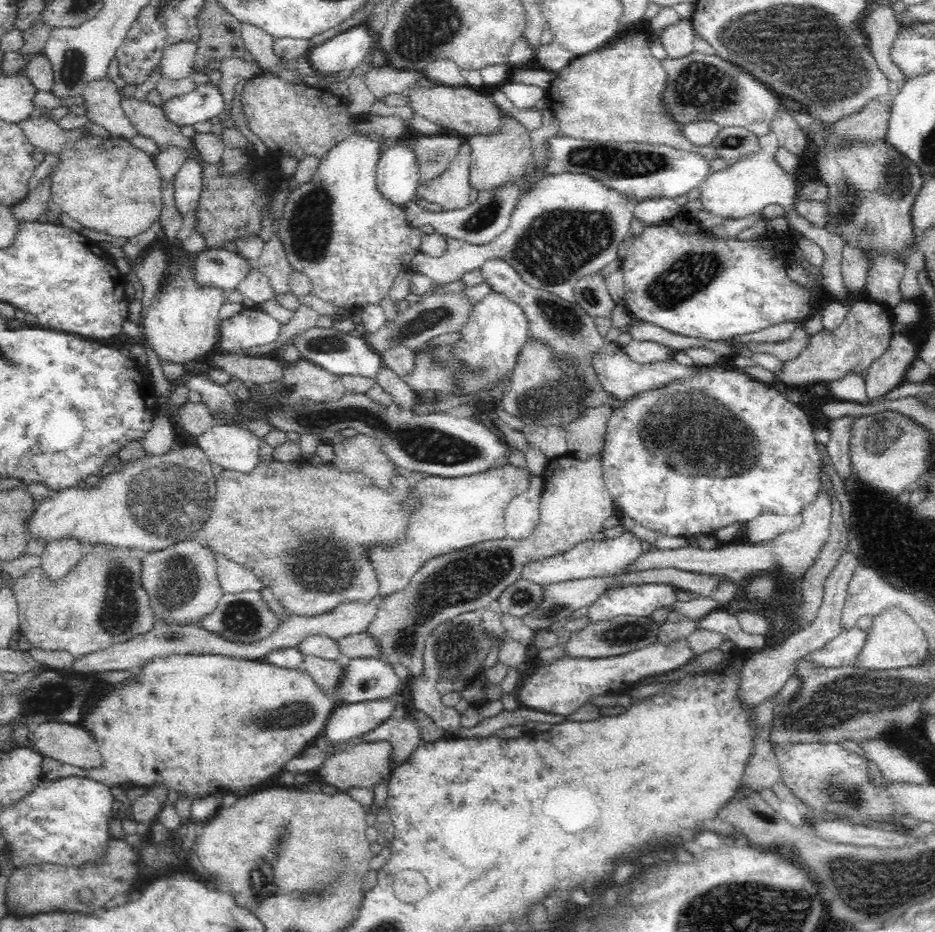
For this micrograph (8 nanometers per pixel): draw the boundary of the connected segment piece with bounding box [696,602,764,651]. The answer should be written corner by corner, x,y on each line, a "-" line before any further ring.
734,603
720,604
696,620
698,630
717,630
728,636
737,648
761,651
764,636
745,632
735,615

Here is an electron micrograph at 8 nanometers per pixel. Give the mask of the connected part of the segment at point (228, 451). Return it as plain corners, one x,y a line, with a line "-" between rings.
216,423
213,428
196,437
198,447
202,449
209,461
222,466
228,470
250,472
258,460
260,438
256,437
250,430
240,426

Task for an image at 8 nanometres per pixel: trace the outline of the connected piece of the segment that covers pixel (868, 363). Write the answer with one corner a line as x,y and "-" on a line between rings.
867,294
858,296
845,318
834,329
824,327
818,334
810,336
806,347
796,360
786,362
782,374
777,375
784,384
811,386
815,383
830,383
844,380
848,374
862,376
871,370
873,363
886,354
894,338
892,328
896,328
894,309
874,301

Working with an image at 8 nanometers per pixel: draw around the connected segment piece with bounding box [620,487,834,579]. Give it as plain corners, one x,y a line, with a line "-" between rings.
821,487
812,502
808,502
802,510
802,524
783,532
774,540
759,545
719,545
718,548
706,550
700,546
690,546
688,543
683,548
676,549
655,549
645,551
634,558
634,562
628,562
620,568
621,573
630,573
632,571
648,570
652,568
666,568
675,566
684,570
700,570
702,573
732,573
734,579
740,579
747,575
756,573
762,568
778,568
781,566
786,573
792,573
796,579
802,579
804,574
812,568
821,546
825,544
829,536
830,519
832,516
832,492

